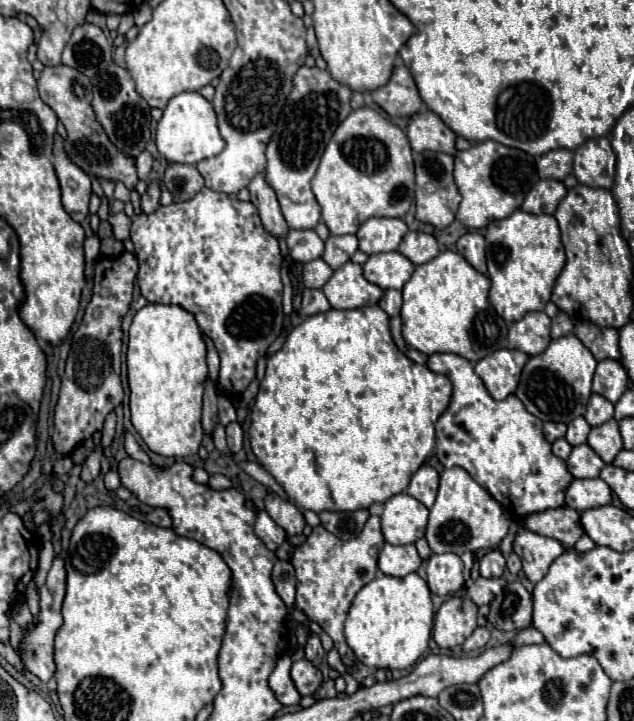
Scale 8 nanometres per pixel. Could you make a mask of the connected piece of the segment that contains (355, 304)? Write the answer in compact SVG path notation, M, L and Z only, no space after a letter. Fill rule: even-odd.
M352 261L336 269L322 291L334 309L358 309L364 305L376 305L384 295L384 289L364 279L362 265Z

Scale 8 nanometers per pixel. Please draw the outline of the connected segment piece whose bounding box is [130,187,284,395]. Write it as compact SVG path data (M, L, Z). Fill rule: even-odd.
M204 187L190 201L172 203L154 213L134 215L130 233L140 261L138 285L142 295L150 303L180 305L196 317L196 323L212 339L220 355L218 383L226 393L240 395L256 377L258 359L280 335L284 323L278 239L266 233L258 209L250 201L230 199L226 193Z

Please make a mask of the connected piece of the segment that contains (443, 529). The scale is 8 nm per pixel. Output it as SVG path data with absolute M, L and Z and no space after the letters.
M452 467L444 469L444 473L440 475L440 491L434 507L430 509L426 539L432 553L462 555L466 551L496 547L506 537L510 523L510 513L484 487L470 479L464 469Z

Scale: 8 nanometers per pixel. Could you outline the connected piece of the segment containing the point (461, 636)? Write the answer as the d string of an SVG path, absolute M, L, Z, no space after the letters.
M454 595L452 599L444 601L434 617L434 631L432 631L432 637L438 643L438 647L452 649L456 645L462 645L478 627L476 617L478 607L470 599Z

